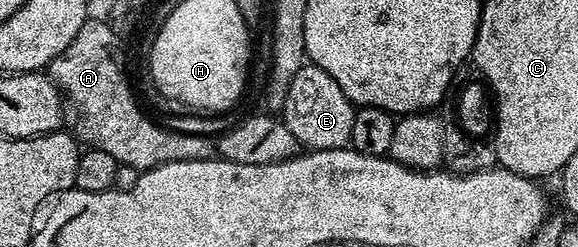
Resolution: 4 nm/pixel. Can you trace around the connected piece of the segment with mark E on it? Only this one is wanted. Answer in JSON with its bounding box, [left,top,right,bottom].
[283,64,354,150]

